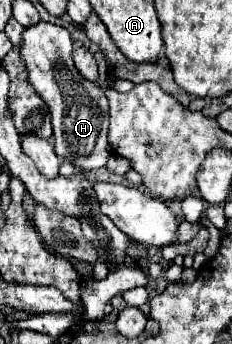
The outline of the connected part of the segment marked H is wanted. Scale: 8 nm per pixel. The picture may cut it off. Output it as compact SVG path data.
M40 21L22 31L20 55L26 63L26 79L46 101L54 127L54 151L58 157L74 163L82 171L100 169L110 157L108 133L108 99L104 91L86 81L72 61L70 33L54 23Z

